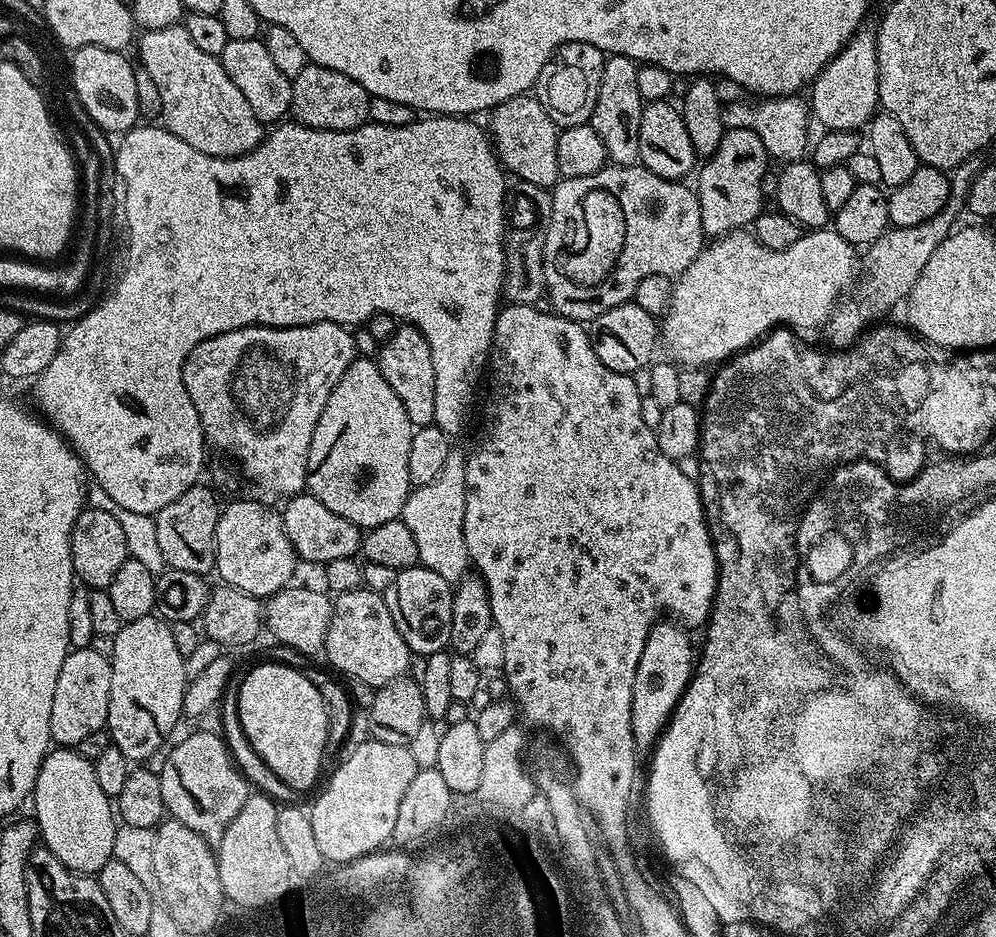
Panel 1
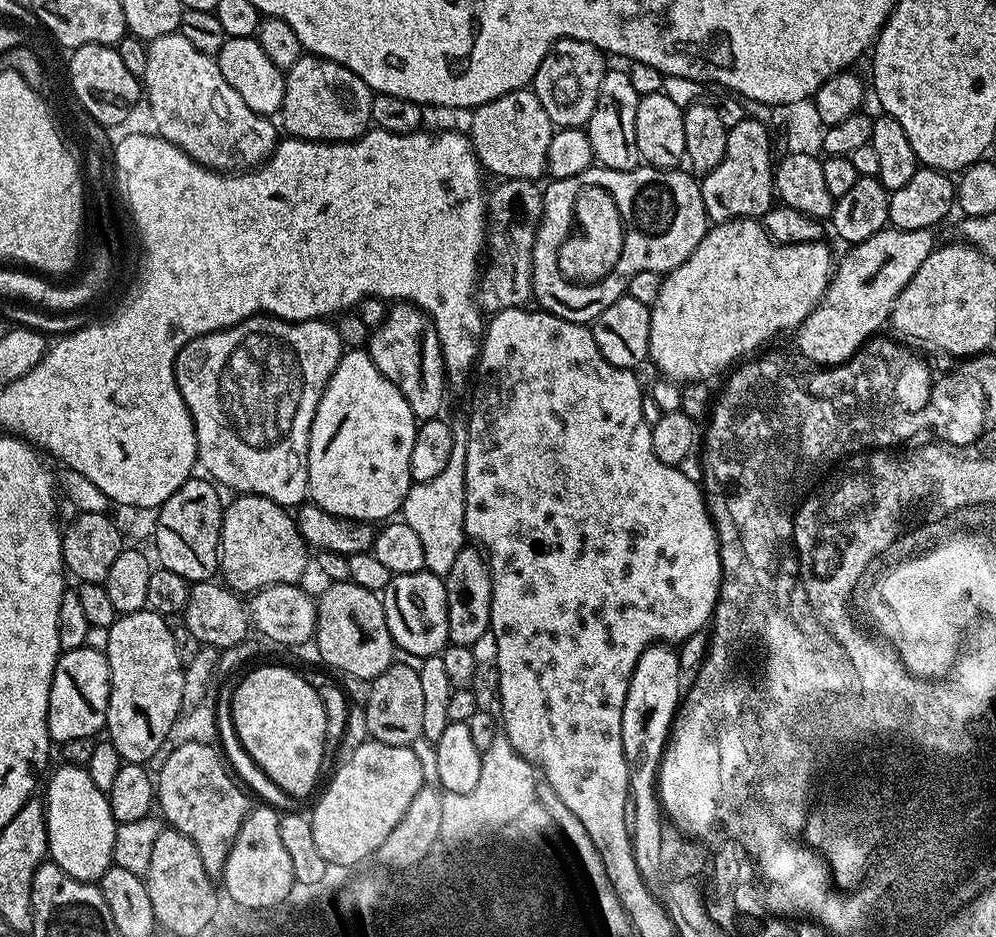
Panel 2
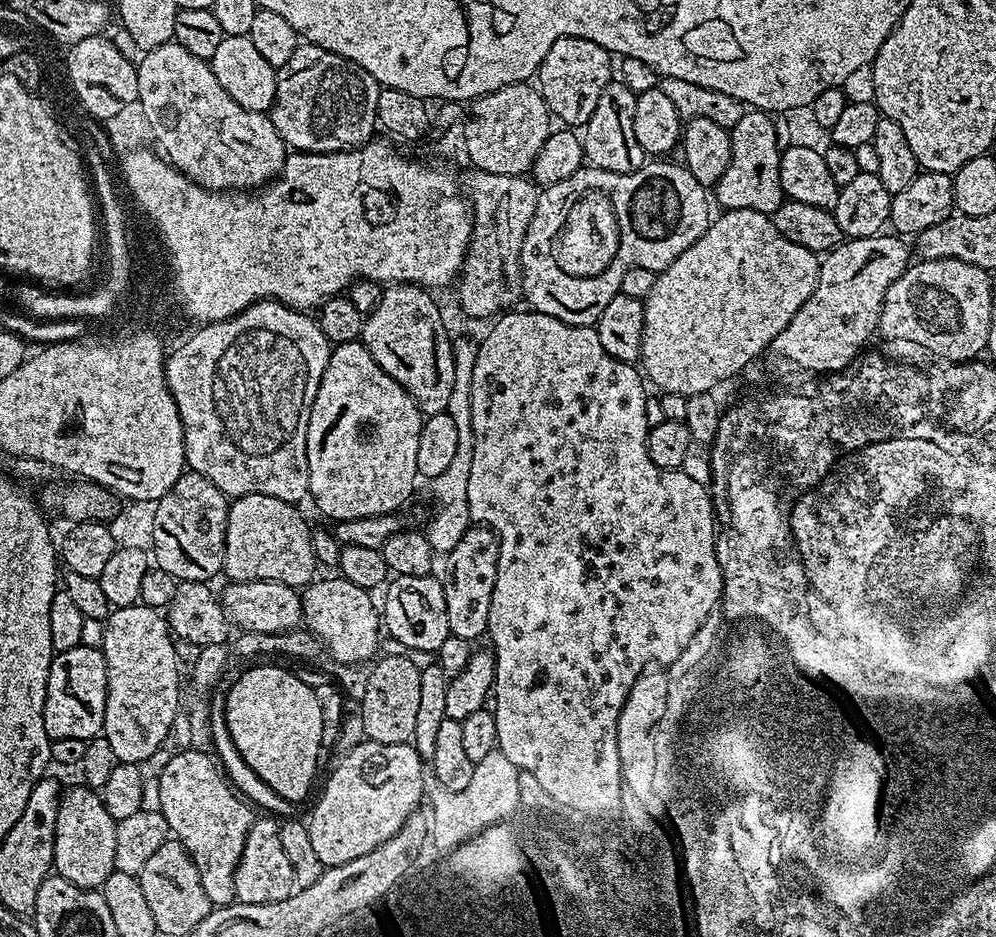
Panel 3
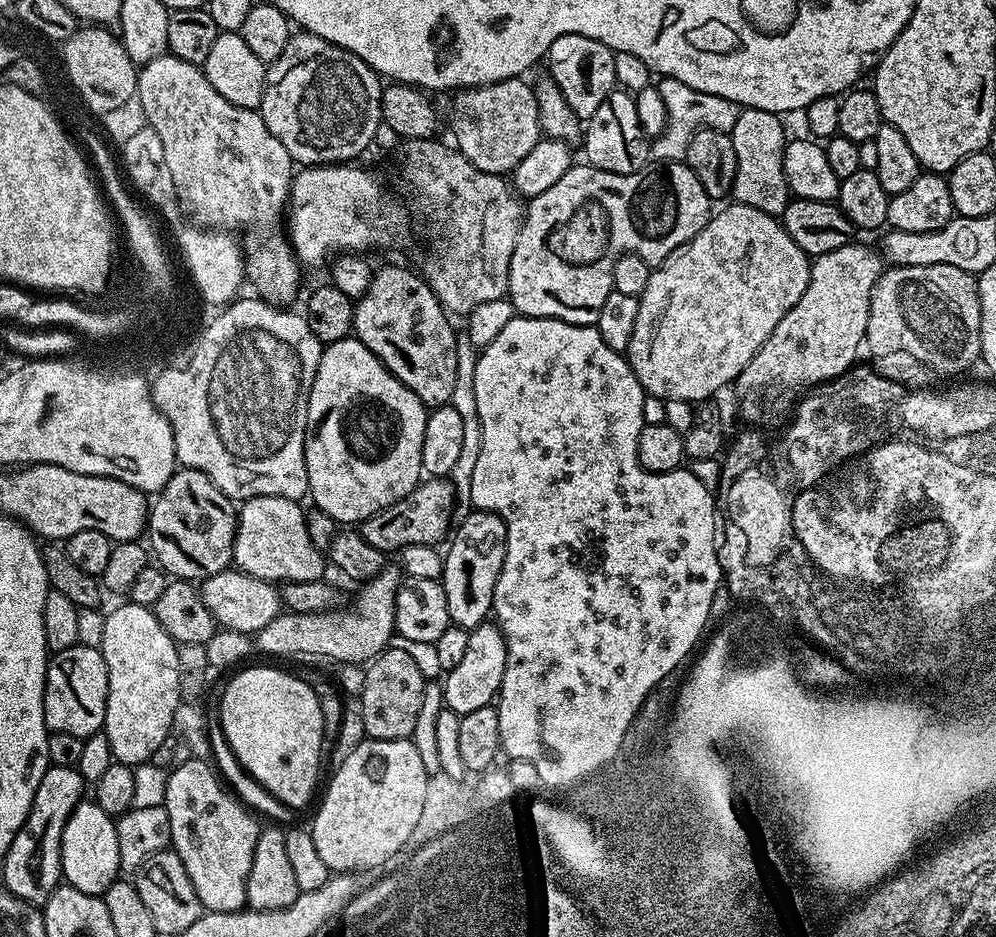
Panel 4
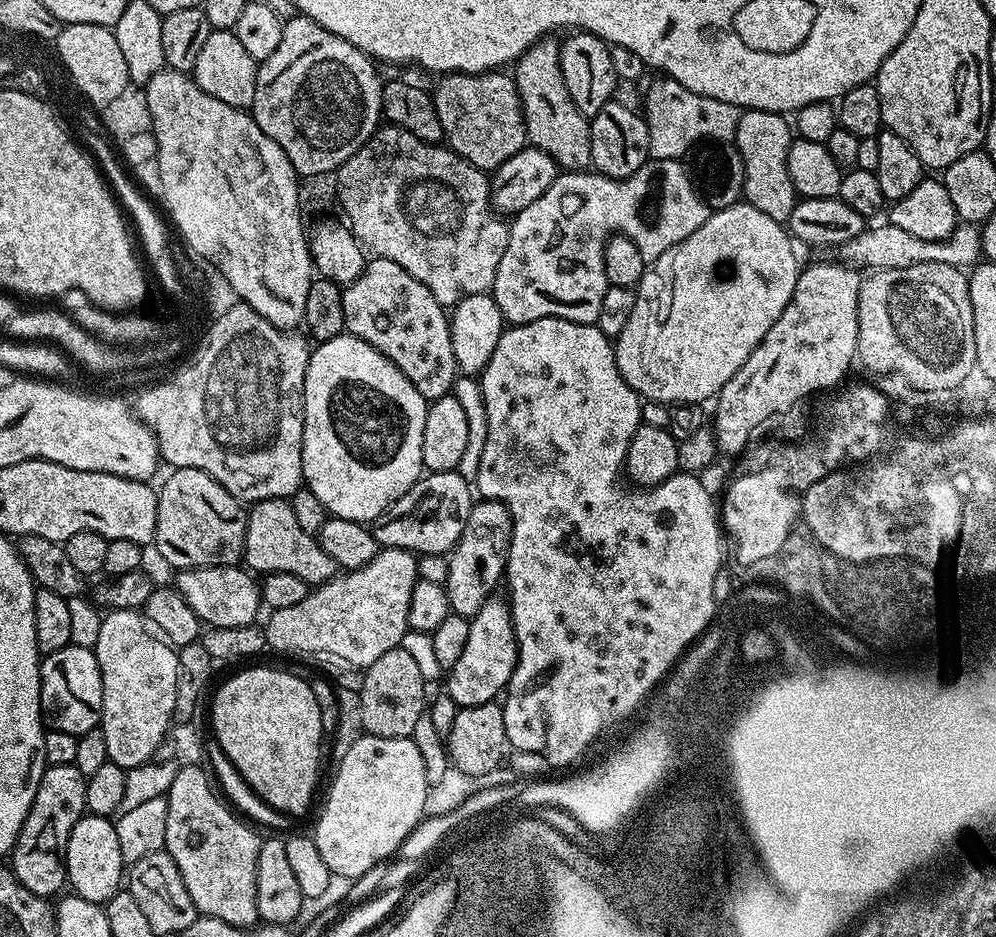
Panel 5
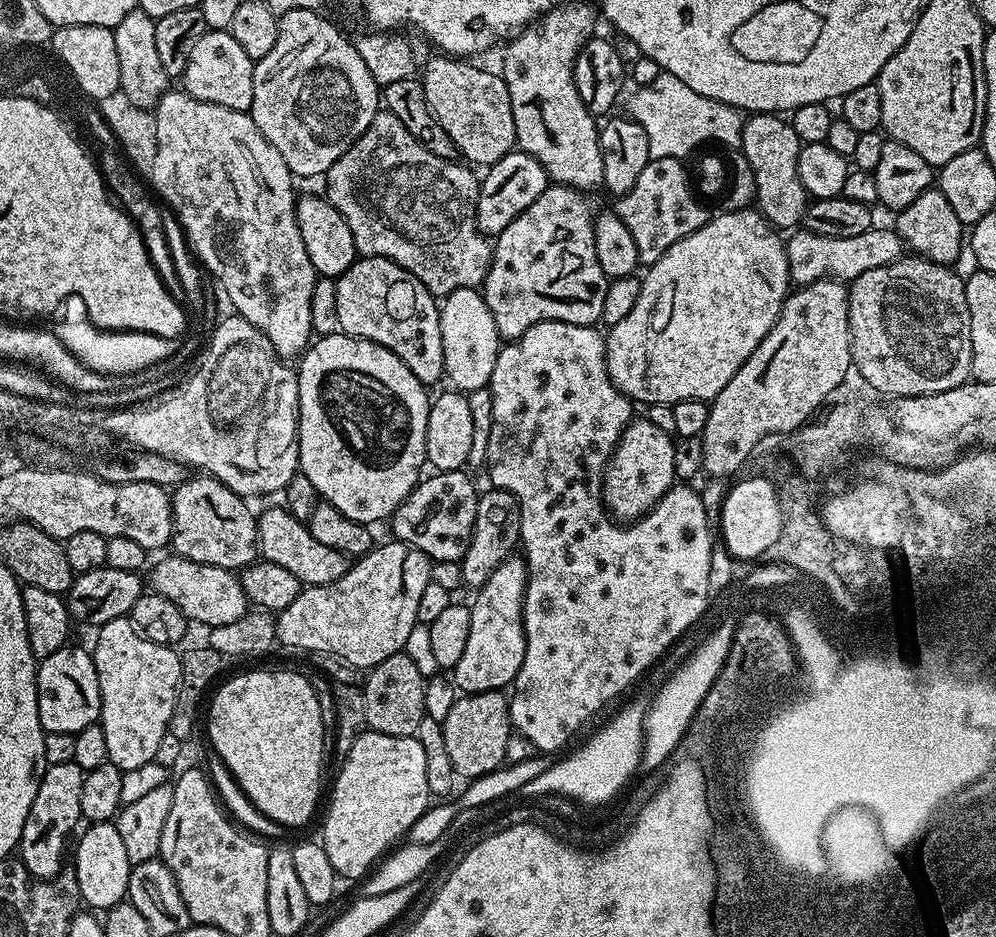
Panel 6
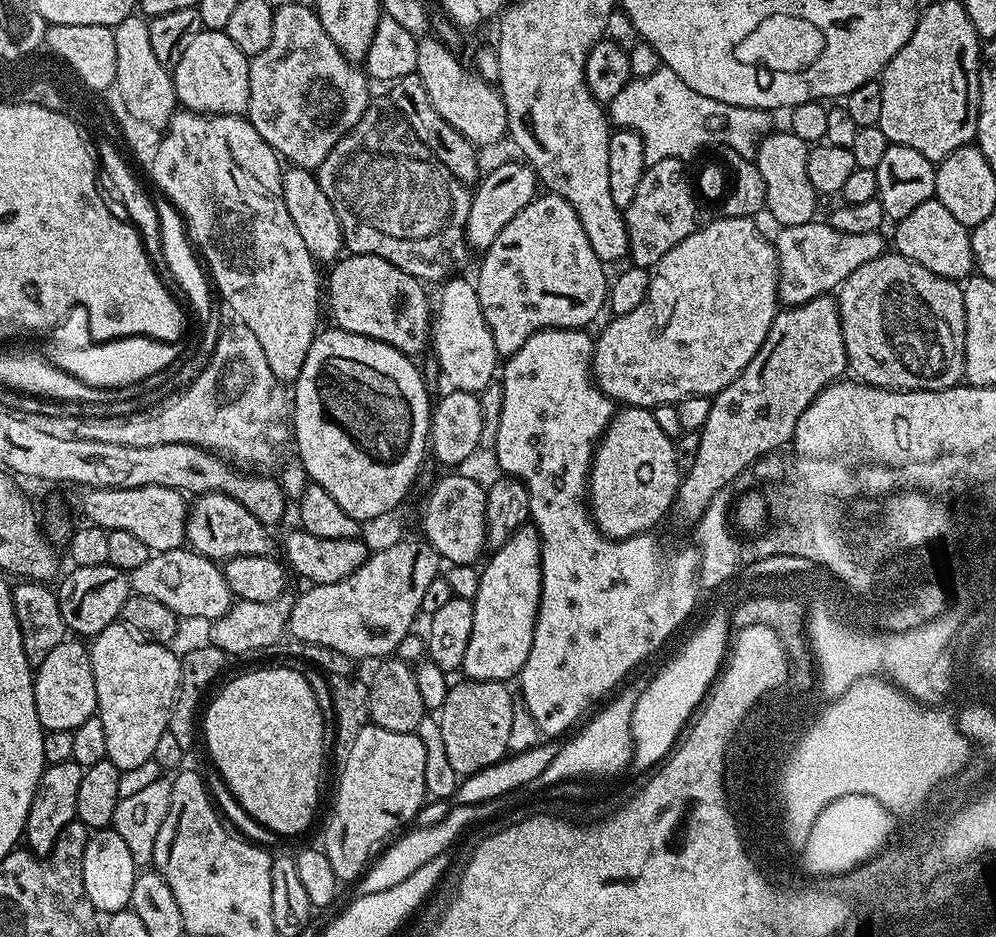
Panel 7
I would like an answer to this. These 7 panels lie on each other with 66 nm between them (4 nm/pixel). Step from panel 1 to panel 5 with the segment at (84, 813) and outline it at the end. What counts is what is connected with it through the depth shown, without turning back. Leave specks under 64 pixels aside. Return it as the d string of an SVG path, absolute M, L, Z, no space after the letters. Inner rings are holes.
M85 814L70 830L70 838L64 855L64 871L71 891L77 896L101 906L116 892L121 891L126 880L126 865L122 850L118 850L118 834L115 823L109 817Z

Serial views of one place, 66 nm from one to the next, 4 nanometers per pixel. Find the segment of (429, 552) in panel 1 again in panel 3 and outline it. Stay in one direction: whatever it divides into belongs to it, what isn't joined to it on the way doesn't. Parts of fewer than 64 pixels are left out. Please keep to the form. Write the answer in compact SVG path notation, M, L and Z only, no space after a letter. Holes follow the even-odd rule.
M456 336L452 353L456 361L454 362L454 390L450 390L450 402L448 403L448 413L450 418L454 418L454 426L458 429L458 451L454 453L454 459L450 461L450 467L438 474L438 478L430 481L430 488L432 488L432 508L436 513L428 520L428 528L426 527L426 535L433 553L446 554L450 550L454 550L454 546L458 546L458 541L462 538L462 534L466 534L466 530L470 527L470 510L466 502L466 486L470 479L470 458L474 450L474 422L470 418L470 382L474 374L474 358L476 357L476 350L478 344L474 339L471 340L468 336Z

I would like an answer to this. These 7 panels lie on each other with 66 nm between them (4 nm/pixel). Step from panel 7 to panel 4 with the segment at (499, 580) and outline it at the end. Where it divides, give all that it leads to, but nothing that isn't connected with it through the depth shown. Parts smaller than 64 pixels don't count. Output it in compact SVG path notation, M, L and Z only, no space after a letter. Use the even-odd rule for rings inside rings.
M495 622L479 624L469 631L468 637L470 646L466 646L465 656L442 680L444 707L454 710L461 717L470 714L470 710L489 707L499 697L502 674L506 674L506 642Z

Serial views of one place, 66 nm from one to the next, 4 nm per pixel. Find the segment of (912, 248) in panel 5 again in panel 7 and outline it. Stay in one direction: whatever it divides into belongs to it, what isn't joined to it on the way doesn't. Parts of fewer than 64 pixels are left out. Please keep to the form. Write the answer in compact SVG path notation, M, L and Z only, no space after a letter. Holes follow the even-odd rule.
M827 222L816 223L784 228L784 236L775 237L774 247L780 265L778 300L781 305L805 304L819 296L835 293L841 282L858 270L858 266L884 255L886 251L880 232L842 234L842 230L834 230Z

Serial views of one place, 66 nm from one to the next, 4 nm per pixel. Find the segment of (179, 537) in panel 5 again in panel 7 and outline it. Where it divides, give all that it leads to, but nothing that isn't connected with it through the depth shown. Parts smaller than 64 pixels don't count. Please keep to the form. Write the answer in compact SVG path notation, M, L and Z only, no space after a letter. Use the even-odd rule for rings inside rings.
M206 492L195 497L188 510L186 544L193 552L217 562L227 562L236 556L271 556L272 536L269 529L242 502L221 492Z

